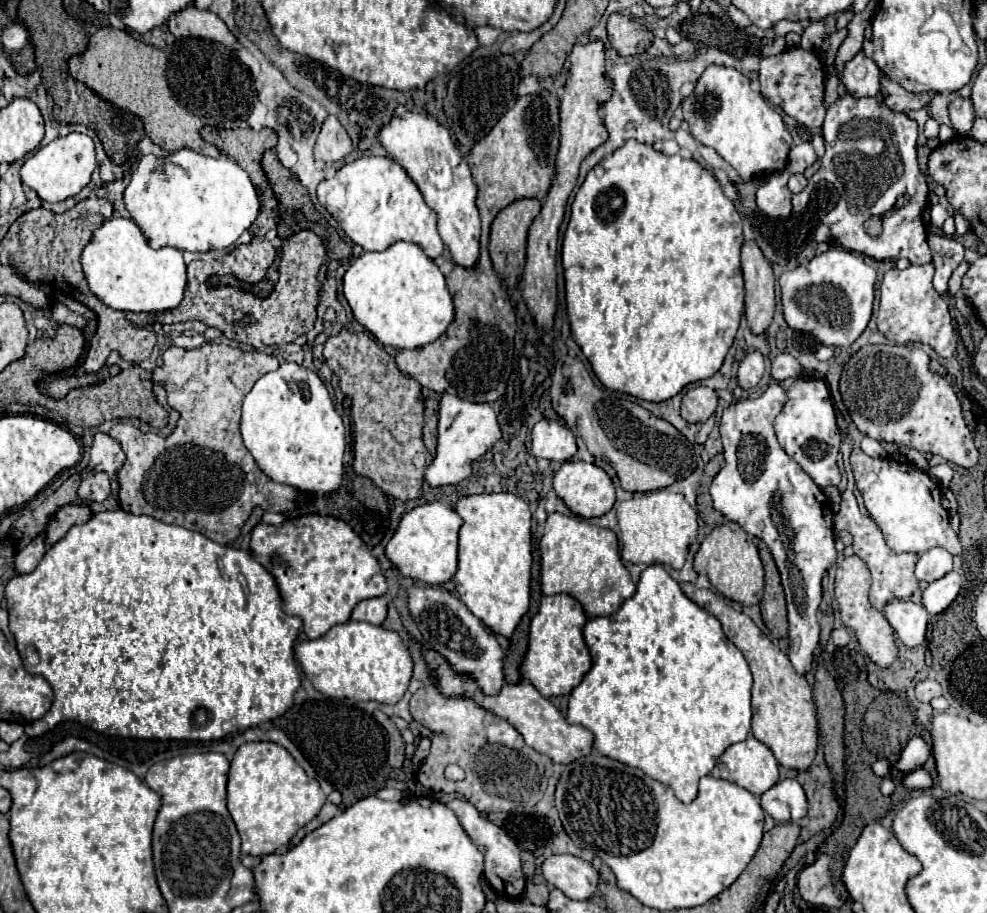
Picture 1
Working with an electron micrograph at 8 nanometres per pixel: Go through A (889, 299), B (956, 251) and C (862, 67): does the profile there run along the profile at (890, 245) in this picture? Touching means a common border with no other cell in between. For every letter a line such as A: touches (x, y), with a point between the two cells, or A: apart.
A: touches (921, 264)
B: touches (929, 247)
C: touches (863, 96)

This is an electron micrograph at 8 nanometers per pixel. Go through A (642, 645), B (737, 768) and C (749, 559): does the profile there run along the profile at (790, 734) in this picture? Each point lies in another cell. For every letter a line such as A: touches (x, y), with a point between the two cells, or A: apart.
A: touches (733, 645)
B: touches (769, 749)
C: touches (718, 592)

